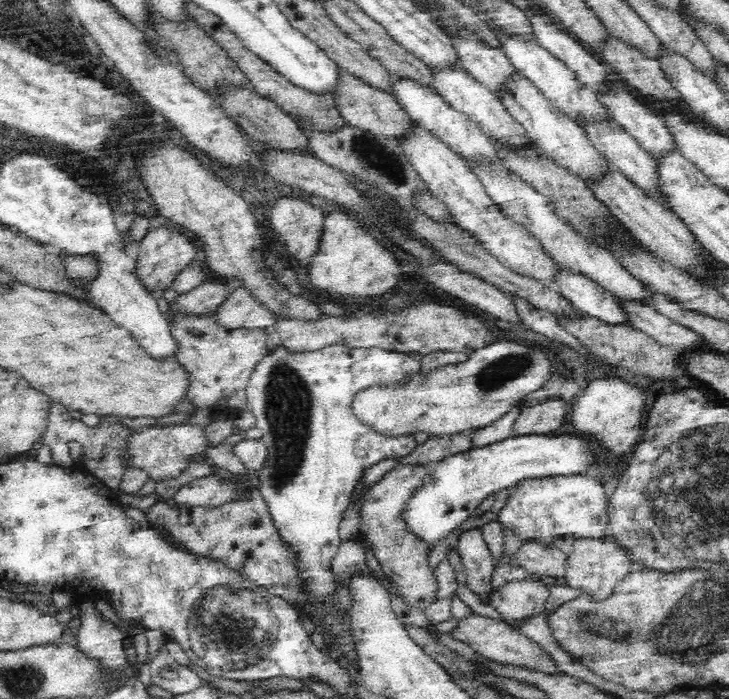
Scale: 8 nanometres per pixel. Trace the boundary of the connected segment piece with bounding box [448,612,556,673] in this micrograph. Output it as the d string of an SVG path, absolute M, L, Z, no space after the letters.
M469 612L468 615L452 616L452 619L458 620L456 628L448 633L449 638L466 645L472 652L478 654L478 657L485 661L496 664L513 665L525 667L534 671L544 673L555 673L555 662L546 651L540 649L532 639L524 636L518 630L510 630L504 622L498 622L494 618L486 618Z

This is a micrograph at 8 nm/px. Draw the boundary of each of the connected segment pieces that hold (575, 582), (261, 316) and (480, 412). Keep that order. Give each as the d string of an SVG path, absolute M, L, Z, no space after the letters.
M575 539L572 553L565 558L564 570L560 577L564 577L564 584L572 590L578 590L581 597L586 597L589 602L601 602L612 594L617 582L628 575L630 559L620 552L609 540L597 539Z
M242 286L230 291L224 302L220 302L211 314L214 315L214 321L220 329L231 331L266 330L276 322L274 315L268 313Z
M496 341L480 350L475 350L464 362L436 366L428 372L418 370L409 378L398 382L373 383L356 390L348 410L356 422L368 427L384 438L410 437L426 432L429 439L439 439L455 434L470 436L474 431L485 429L502 418L512 407L530 392L538 390L550 374L550 360L538 349L524 347L514 341Z

